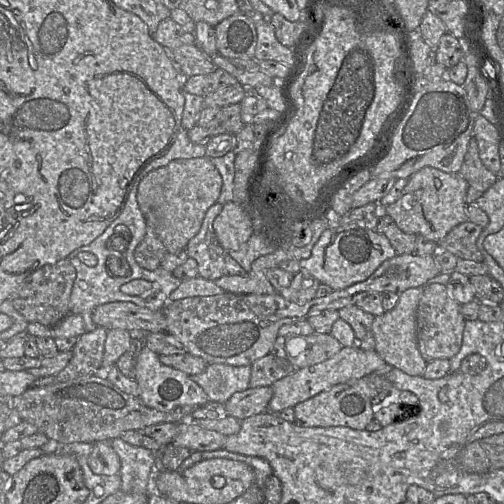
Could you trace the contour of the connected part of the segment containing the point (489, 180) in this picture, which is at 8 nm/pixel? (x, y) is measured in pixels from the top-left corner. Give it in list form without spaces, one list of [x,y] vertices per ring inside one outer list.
[[[472,136],[459,174],[466,180],[466,205],[475,204],[498,179],[481,161],[476,139]]]

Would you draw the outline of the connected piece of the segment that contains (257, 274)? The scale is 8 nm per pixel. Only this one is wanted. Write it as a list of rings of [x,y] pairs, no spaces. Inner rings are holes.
[[[285,245],[268,255],[256,259],[251,266],[251,271],[246,276],[223,275],[214,282],[225,292],[233,294],[267,294],[273,295],[277,291],[266,277],[266,271],[278,267],[279,264],[288,259]]]

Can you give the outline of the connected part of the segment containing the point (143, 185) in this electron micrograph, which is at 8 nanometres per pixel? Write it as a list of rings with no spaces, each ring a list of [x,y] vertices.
[[[207,156],[172,160],[168,165],[141,177],[137,202],[147,225],[152,227],[169,253],[186,249],[188,242],[199,232],[208,209],[218,201],[222,177]]]

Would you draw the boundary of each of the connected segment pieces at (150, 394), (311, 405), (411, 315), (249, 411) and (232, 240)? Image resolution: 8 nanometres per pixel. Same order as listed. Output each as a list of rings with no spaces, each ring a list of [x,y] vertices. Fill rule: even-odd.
[[[145,345],[137,358],[134,379],[138,384],[139,399],[145,406],[158,411],[170,411],[182,406],[202,407],[209,402],[206,393],[189,375],[163,365],[159,355]]]
[[[363,377],[338,384],[312,398],[296,404],[294,409],[295,424],[301,427],[348,427],[364,430],[373,419],[372,401],[378,391]]]
[[[423,287],[409,288],[400,293],[398,303],[392,310],[375,316],[371,330],[378,355],[386,364],[410,376],[422,376],[427,364],[419,352],[416,334],[416,313],[422,294]]]
[[[271,386],[256,387],[234,393],[221,407],[221,413],[239,421],[267,411],[272,398]]]
[[[233,201],[223,205],[213,223],[218,242],[225,251],[236,251],[254,233],[252,220],[244,206]]]

